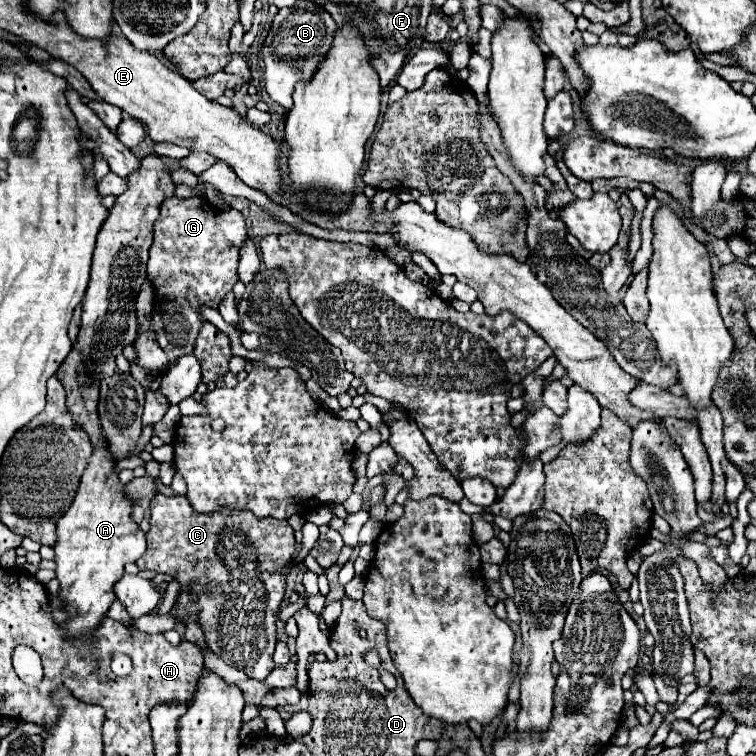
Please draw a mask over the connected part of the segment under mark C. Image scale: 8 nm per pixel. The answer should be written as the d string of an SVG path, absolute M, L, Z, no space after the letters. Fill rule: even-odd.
M158 495L150 505L150 513L150 531L146 533L148 549L136 561L136 565L140 569L166 573L178 579L182 591L178 595L176 619L186 623L188 615L196 613L198 623L204 629L206 643L214 655L244 671L252 679L266 679L274 669L272 653L276 647L276 621L286 587L286 575L280 573L280 569L286 567L296 553L294 529L288 525L288 521L278 521L272 517L260 519L252 511L224 507L208 515L198 513L192 509L186 495ZM186 587L192 587L192 593L186 593Z

